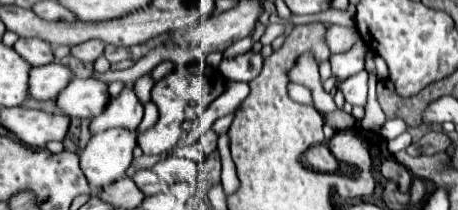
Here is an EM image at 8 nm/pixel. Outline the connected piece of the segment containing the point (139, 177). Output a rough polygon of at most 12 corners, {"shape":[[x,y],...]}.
{"shape":[[139,170],[133,176],[139,186],[159,182],[153,170]]}

